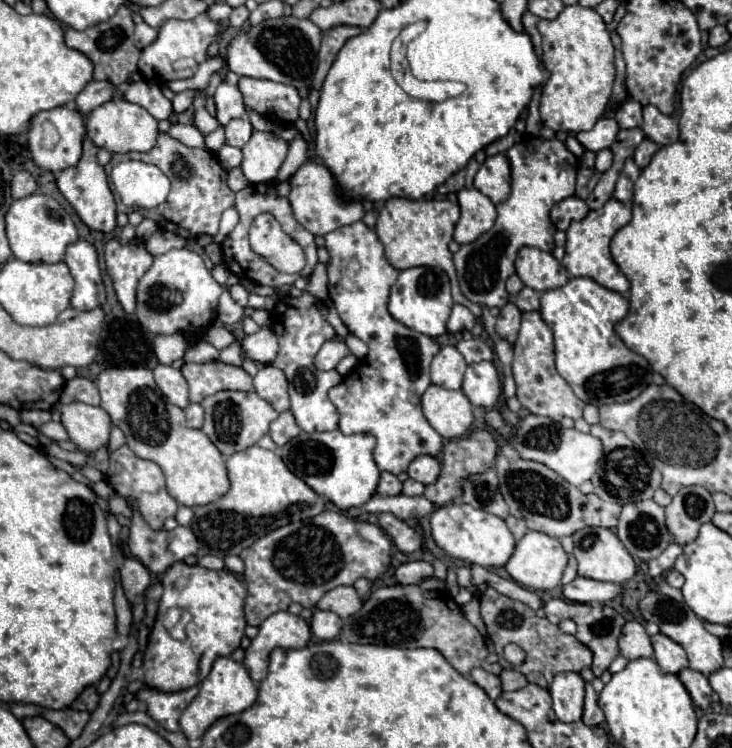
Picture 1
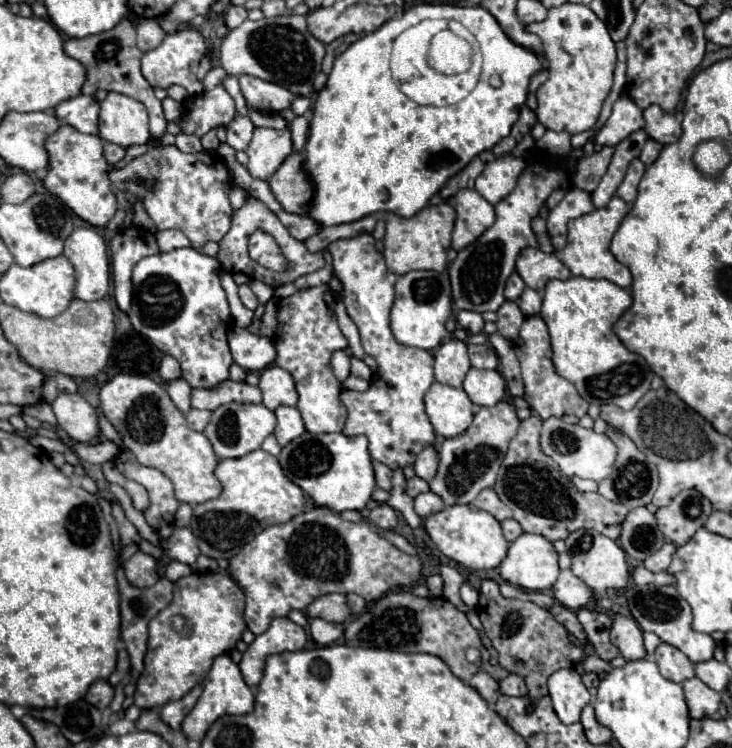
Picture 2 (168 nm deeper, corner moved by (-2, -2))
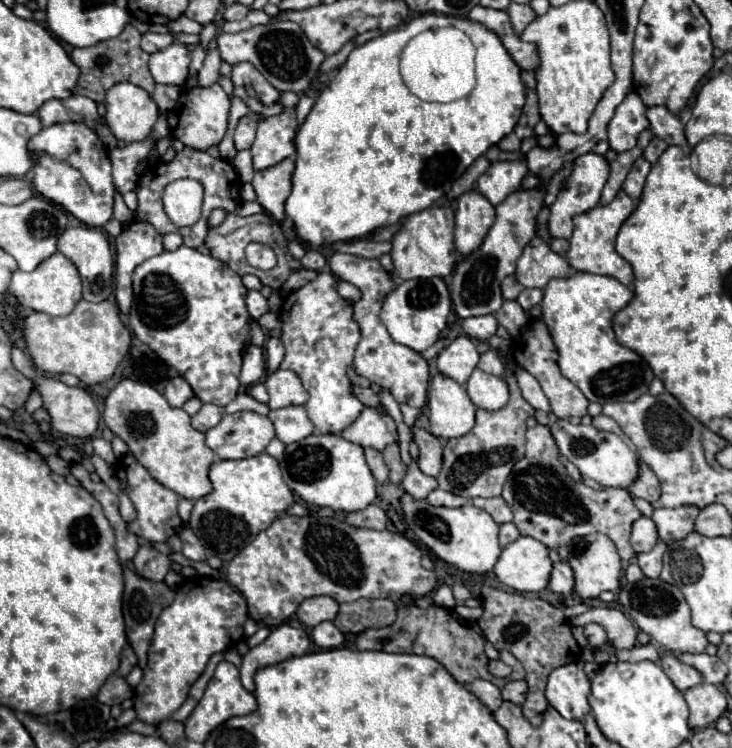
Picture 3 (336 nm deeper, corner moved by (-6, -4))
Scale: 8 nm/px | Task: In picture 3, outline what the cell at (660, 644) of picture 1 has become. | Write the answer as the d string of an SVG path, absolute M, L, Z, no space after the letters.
M664 655L660 665L662 665L664 673L670 677L670 681L676 685L676 689L680 689L680 691L696 687L696 685L700 685L704 681L702 675L694 667L684 665L682 661L676 661L676 657Z

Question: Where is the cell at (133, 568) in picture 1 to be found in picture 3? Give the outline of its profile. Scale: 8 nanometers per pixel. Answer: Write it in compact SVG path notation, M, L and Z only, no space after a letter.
M150 543L140 545L140 549L134 557L136 573L150 581L162 581L164 575L170 571L170 565L172 565L172 561L166 555L162 555L158 549L154 549Z

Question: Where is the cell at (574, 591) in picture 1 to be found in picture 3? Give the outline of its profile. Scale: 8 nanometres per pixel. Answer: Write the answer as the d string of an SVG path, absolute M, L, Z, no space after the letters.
M556 561L552 565L548 589L554 591L554 593L562 593L562 595L572 593L572 589L574 589L574 573L572 573L572 569L570 569L568 563Z

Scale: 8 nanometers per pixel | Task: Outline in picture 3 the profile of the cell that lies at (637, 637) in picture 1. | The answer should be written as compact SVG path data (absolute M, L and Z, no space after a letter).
M594 607L582 613L572 621L572 633L582 645L582 627L586 623L598 623L606 629L608 643L614 649L632 649L636 645L636 627L632 621L620 611L612 607Z

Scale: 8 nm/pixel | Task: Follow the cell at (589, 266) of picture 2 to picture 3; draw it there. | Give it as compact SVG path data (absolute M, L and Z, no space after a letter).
M618 191L618 195L614 197L612 203L600 205L600 207L594 207L594 209L582 213L582 215L576 215L574 217L574 235L570 239L570 249L566 253L568 263L578 271L608 275L608 277L618 279L624 285L630 285L634 281L632 267L616 253L614 241L616 241L618 229L628 219L628 215L634 211L634 207L636 207L634 199L630 199L624 191Z

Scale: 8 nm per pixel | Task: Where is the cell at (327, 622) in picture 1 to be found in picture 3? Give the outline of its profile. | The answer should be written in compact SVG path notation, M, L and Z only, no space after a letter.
M322 621L312 629L312 641L322 649L334 649L342 645L344 635L334 627L332 621Z

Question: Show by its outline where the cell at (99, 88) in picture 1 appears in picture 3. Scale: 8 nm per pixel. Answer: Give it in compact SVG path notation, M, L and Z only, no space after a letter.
M70 95L68 99L50 99L46 101L38 111L38 119L42 125L54 125L54 123L84 123L88 125L98 137L104 141L106 147L114 149L116 147L116 137L104 123L104 119L96 111L96 103L88 97L82 95Z

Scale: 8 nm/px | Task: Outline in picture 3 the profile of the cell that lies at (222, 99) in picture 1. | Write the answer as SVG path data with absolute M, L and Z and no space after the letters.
M218 83L210 87L192 87L186 89L178 99L176 107L168 111L168 125L172 135L180 139L186 147L196 151L208 151L212 145L218 145L224 139L228 109L230 109L230 97Z

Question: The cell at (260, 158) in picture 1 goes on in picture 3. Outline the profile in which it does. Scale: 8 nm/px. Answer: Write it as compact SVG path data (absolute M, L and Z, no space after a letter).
M284 109L274 117L260 117L256 141L252 145L254 169L268 169L268 165L276 165L282 159L296 153L294 135L298 129L298 119L294 109Z

